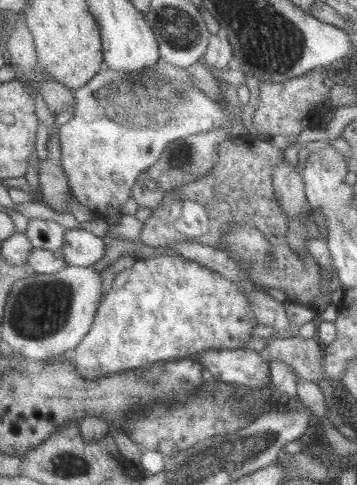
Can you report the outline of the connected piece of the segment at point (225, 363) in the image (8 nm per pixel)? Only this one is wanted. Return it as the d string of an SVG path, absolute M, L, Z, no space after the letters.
M252 348L208 349L196 354L208 375L224 383L268 388L270 361Z

